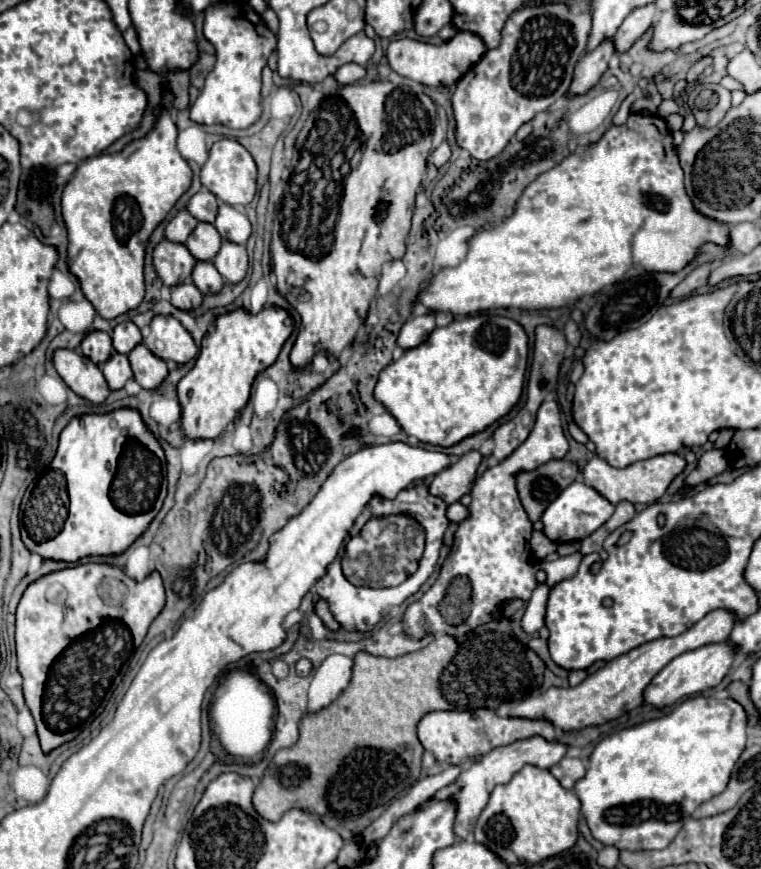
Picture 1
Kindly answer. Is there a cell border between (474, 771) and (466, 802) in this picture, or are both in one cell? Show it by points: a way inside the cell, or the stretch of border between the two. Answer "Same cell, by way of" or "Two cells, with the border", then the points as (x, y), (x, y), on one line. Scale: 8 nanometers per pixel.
Same cell, by way of (473, 787)

